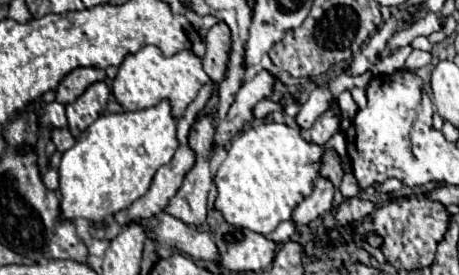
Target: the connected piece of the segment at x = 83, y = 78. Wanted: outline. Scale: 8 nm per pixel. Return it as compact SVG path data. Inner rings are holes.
M79 67L73 69L57 87L57 101L63 105L73 103L89 85L103 81L105 79L105 71L97 69L97 67Z

